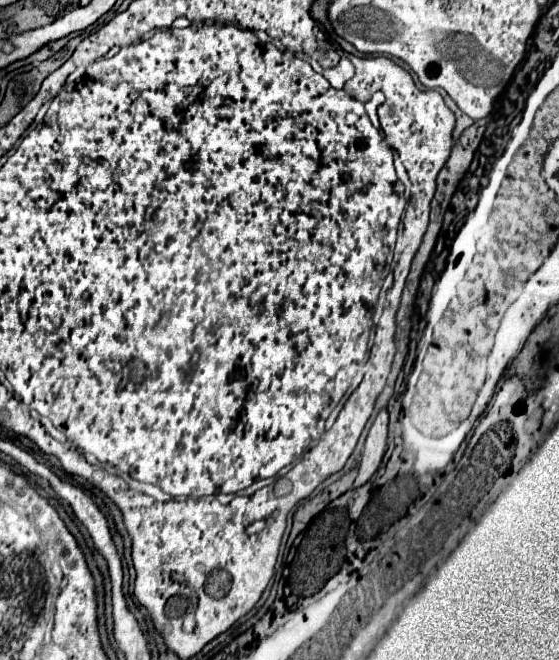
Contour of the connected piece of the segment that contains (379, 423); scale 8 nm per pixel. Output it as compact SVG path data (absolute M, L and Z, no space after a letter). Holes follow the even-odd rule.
M383 409L371 431L369 431L369 437L365 441L365 449L363 449L363 459L359 463L359 471L357 471L357 479L353 483L353 489L365 485L373 473L379 469L381 465L381 459L383 459L383 453L385 453L385 447L387 447L387 411ZM365 481L365 483L363 483Z

